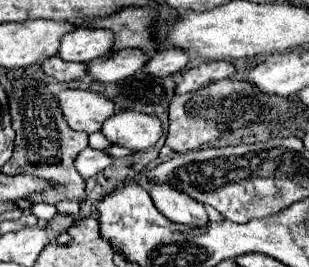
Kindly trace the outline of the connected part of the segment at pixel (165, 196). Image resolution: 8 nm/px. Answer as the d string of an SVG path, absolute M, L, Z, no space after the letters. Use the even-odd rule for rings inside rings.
M148 185L148 193L156 205L156 209L168 217L174 223L188 225L188 227L206 227L208 215L200 203L196 203L192 197L184 195L182 191L176 191L168 185Z

